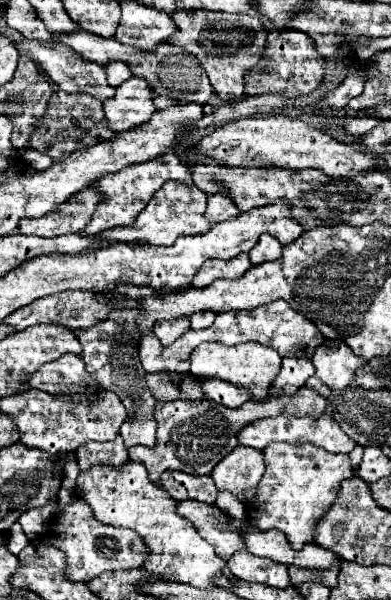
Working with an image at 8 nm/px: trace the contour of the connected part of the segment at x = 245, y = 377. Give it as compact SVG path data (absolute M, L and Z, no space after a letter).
M205 342L191 352L191 374L213 376L237 388L247 388L247 392L251 394L251 400L263 400L267 396L269 386L277 378L279 368L281 368L281 356L273 352L273 348L265 348L263 344L223 346L219 342Z

